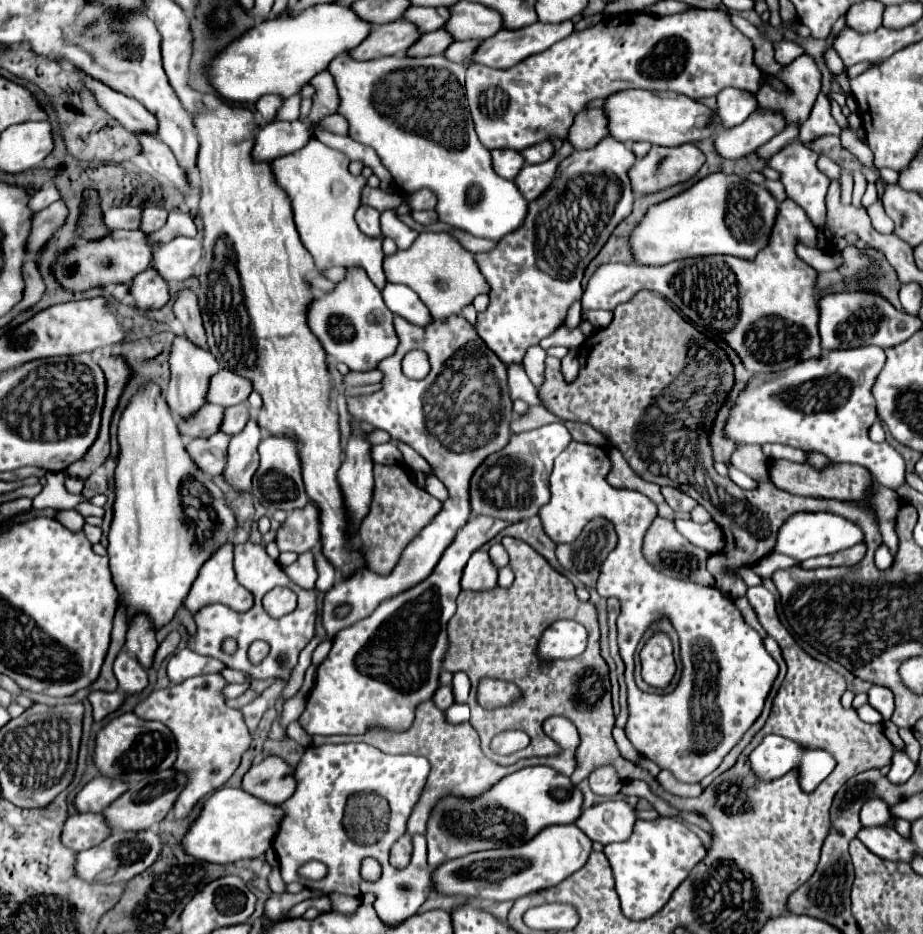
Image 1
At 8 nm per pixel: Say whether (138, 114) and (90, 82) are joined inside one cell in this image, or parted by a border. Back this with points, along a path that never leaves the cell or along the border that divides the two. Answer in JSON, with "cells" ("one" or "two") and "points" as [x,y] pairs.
{"cells":"one","points":[[114,99]]}

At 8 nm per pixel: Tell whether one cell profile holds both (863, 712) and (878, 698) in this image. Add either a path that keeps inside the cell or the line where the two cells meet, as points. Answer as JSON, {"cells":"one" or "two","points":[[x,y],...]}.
{"cells":"two","points":[[868,702],[870,703],[870,705],[872,705],[872,707],[874,707],[874,709],[877,709],[882,714],[883,724]]}

